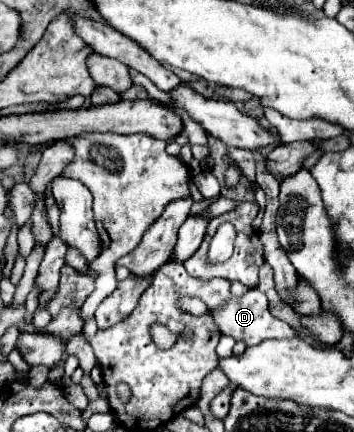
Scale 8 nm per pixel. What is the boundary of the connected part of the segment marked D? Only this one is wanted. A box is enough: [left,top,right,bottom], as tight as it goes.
[213,289,295,347]

